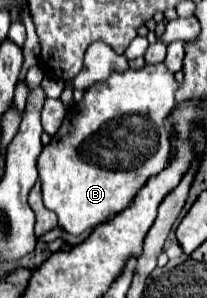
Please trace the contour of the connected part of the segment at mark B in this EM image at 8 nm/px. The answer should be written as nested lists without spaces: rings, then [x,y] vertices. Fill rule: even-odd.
[[[162,63],[144,65],[142,69],[112,73],[106,81],[94,83],[86,89],[82,103],[68,109],[62,127],[50,139],[50,143],[44,145],[36,163],[42,181],[44,203],[58,215],[58,227],[70,235],[80,235],[88,229],[94,229],[118,211],[126,209],[134,195],[144,187],[148,177],[160,173],[166,167],[170,141],[164,119],[176,105],[176,89],[178,83],[174,81],[174,75],[170,75]]]

